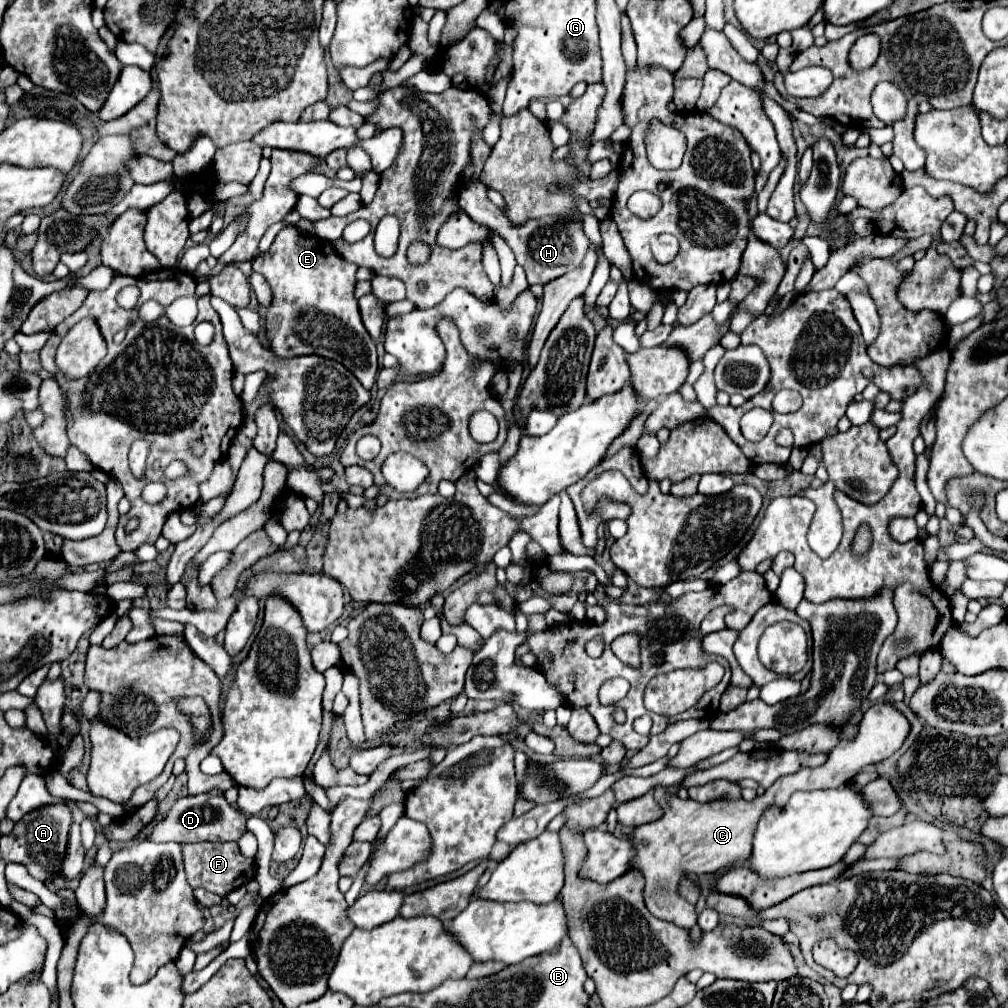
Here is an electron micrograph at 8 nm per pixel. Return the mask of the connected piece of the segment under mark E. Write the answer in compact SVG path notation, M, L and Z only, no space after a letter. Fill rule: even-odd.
M285 227L283 231L279 231L279 235L275 237L275 241L273 241L273 245L265 251L265 253L259 253L257 255L257 259L253 259L251 261L253 263L253 271L257 271L257 273L261 273L265 279L267 279L267 283L271 285L271 293L273 293L273 299L271 299L271 305L267 307L267 327L265 327L265 333L267 333L267 337L269 337L269 343L271 343L271 349L273 349L273 353L277 355L277 357L299 357L299 355L323 355L323 357L329 357L329 359L335 359L335 361L341 361L359 381L361 381L361 385L365 387L365 389L371 389L373 387L373 383L375 383L375 377L377 377L377 353L375 353L375 343L373 343L373 339L369 337L369 333L365 331L365 327L363 327L363 323L361 323L361 315L359 315L359 307L357 307L357 299L355 299L355 295L353 295L353 289L355 289L355 271L357 271L357 267L353 265L353 263L349 263L349 261L345 261L345 259L341 259L341 255L333 249L333 245L329 243L329 241L325 241L325 239L321 239L321 237L317 237L317 235L303 235L301 231L297 231L295 227Z

